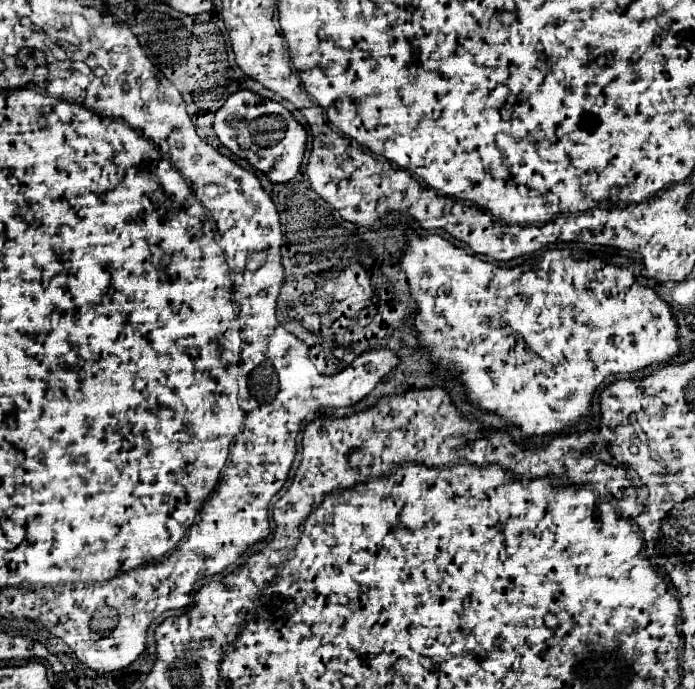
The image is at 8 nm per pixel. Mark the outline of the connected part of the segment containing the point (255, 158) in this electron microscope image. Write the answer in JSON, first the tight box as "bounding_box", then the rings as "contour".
{"bounding_box":[214,90,306,184],"contour":[[[238,90],[216,112],[214,132],[232,154],[264,172],[272,184],[290,182],[298,174],[306,150],[306,130],[280,102],[260,98],[250,90]]]}

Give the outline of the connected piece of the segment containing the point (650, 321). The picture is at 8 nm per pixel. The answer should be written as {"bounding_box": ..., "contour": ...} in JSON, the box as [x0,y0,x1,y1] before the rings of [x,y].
{"bounding_box":[400,230,678,436],"contour":[[[408,230],[408,248],[400,260],[400,268],[408,276],[412,298],[416,300],[418,310],[420,310],[420,314],[416,316],[416,330],[418,330],[420,344],[422,344],[422,348],[430,350],[430,358],[434,358],[438,362],[438,370],[456,370],[460,374],[460,378],[464,380],[464,386],[466,386],[466,392],[468,392],[468,398],[472,400],[472,404],[478,404],[480,408],[496,412],[502,418],[506,418],[508,422],[514,422],[526,436],[554,434],[554,432],[564,430],[566,426],[574,426],[576,422],[580,422],[582,418],[586,418],[592,412],[590,400],[592,400],[594,390],[600,386],[600,382],[604,382],[616,374],[638,372],[644,366],[650,366],[654,362],[668,362],[670,358],[674,358],[678,354],[678,342],[676,342],[678,328],[676,328],[676,320],[672,316],[670,306],[664,300],[660,300],[660,296],[652,288],[644,288],[644,286],[636,284],[636,278],[632,274],[634,266],[632,266],[632,260],[628,260],[628,258],[622,258],[620,266],[616,266],[616,264],[606,264],[598,258],[572,260],[568,256],[568,250],[546,250],[534,262],[526,262],[516,268],[500,268],[500,266],[484,262],[472,254],[466,254],[462,248],[452,246],[448,240],[444,240],[440,236],[422,238],[416,232]]]}

